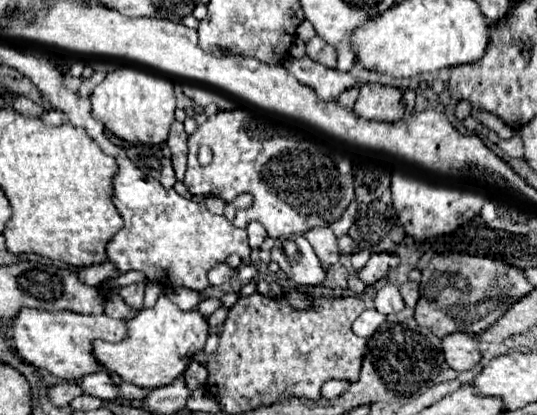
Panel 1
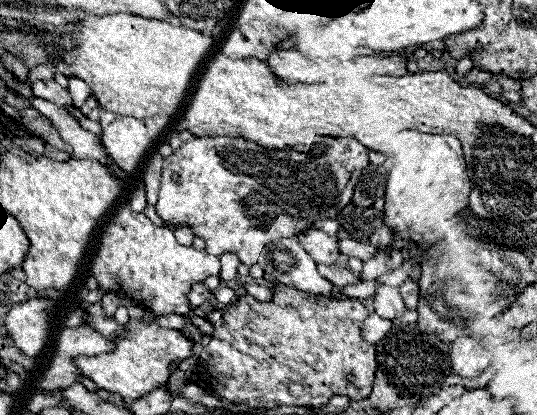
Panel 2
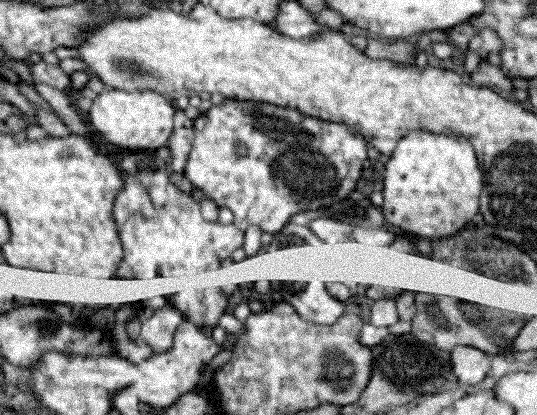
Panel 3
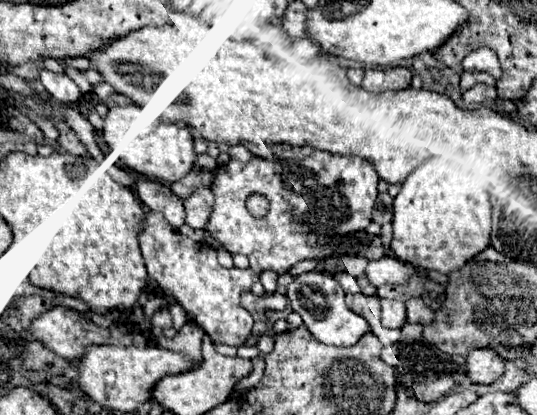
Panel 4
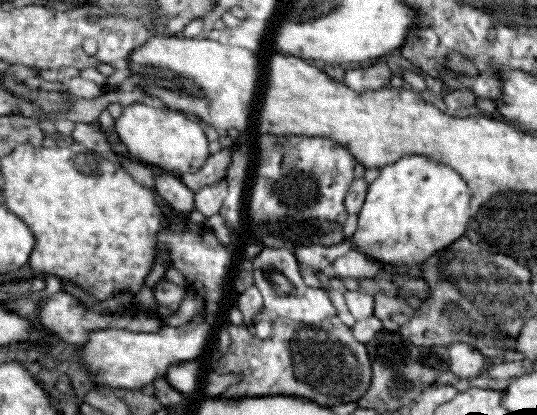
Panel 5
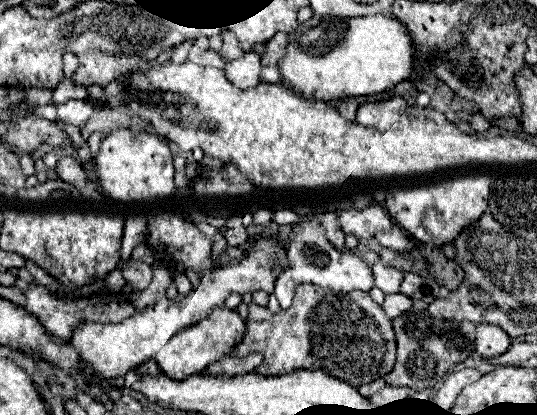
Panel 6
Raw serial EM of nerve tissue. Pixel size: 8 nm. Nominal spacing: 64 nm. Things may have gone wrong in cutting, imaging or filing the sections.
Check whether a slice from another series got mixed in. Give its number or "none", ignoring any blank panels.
none

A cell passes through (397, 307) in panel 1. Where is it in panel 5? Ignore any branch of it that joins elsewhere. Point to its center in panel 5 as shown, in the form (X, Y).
(360, 305)

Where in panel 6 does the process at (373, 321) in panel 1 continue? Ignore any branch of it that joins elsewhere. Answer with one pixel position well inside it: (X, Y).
(395, 305)

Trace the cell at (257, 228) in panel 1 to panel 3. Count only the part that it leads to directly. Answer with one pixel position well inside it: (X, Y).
(251, 244)

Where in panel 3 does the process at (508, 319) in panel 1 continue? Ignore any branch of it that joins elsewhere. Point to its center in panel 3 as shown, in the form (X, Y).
(532, 337)

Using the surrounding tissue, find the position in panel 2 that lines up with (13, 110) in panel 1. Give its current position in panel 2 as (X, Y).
(21, 144)

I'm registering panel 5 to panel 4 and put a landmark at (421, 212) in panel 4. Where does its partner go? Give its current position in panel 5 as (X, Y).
(393, 202)

